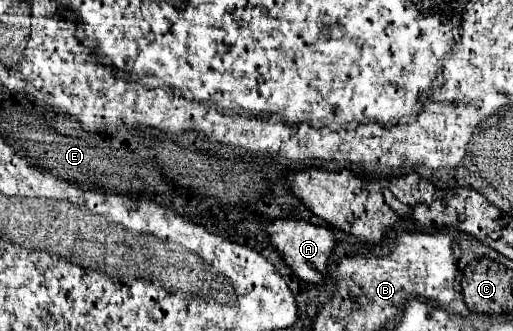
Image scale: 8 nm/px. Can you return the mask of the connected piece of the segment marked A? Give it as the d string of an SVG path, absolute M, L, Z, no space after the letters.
M277 219L271 225L265 225L265 231L271 235L273 245L279 249L279 253L285 257L287 265L293 269L293 273L305 281L311 283L325 283L327 281L327 265L329 255L337 247L337 237L327 227L317 227L301 219Z

